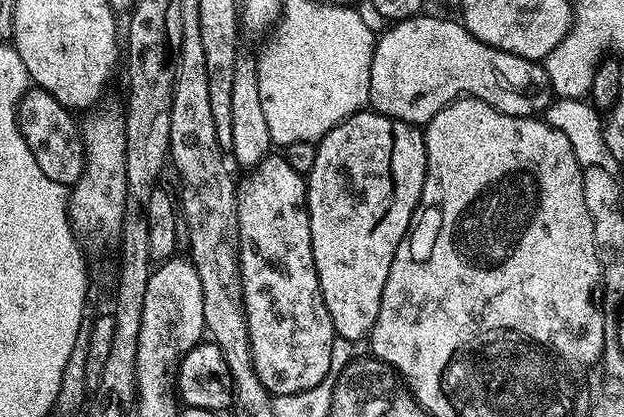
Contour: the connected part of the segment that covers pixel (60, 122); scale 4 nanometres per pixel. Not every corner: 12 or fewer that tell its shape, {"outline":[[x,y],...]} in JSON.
{"outline":[[31,85],[19,132],[49,181],[74,185],[87,148],[72,112]]}

